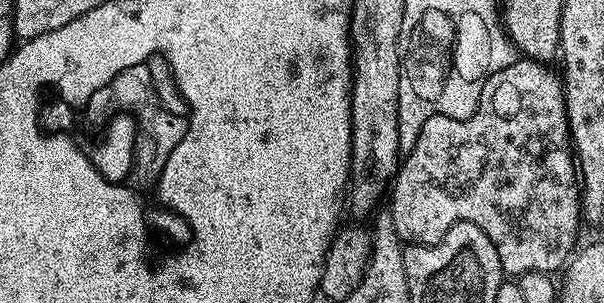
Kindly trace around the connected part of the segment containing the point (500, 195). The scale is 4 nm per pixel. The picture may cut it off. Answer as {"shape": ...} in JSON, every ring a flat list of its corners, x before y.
{"shape":[[523,57,517,58,515,63,511,63,506,69,494,73,485,81,482,97,476,106,476,112,470,118,451,119,445,115,429,114,427,116,428,120,425,118,419,124,418,130,414,135,416,140,413,141,412,148,409,151,407,148,394,184,390,189,390,199,392,195,392,208,390,208,392,224,401,241,408,245,436,243,455,223,473,223,481,227,486,233,486,237,490,237,490,241,494,241,500,258,500,270,505,276,519,277,531,271,556,273,556,270,559,272,571,260,578,247,576,234,580,231,580,223,582,224,582,212,580,209,581,184,578,182,578,168,574,162,568,138,564,85,561,76,557,72,555,75,554,72,547,71,548,69,545,64,537,63,535,60]]}

